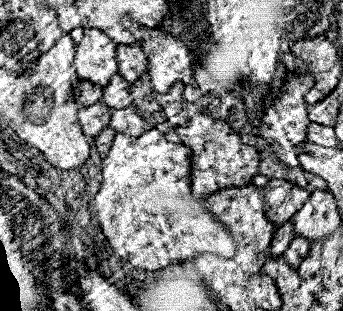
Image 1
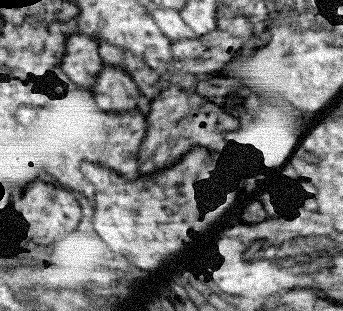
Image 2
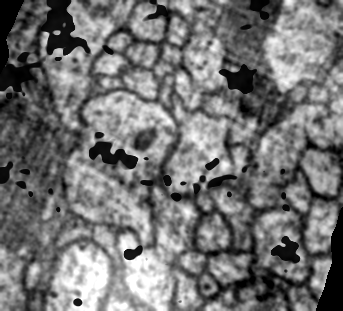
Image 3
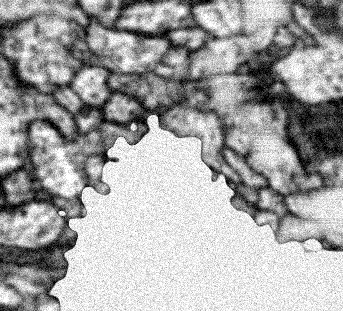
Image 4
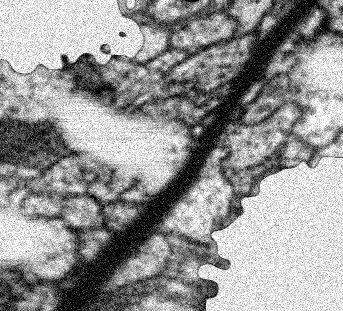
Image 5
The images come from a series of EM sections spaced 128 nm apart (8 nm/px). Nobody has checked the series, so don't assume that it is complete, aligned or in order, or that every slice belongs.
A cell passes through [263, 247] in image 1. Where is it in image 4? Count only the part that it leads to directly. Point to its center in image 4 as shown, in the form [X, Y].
[62, 167]

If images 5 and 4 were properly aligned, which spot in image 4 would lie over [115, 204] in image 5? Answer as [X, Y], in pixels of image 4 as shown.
[257, 196]

